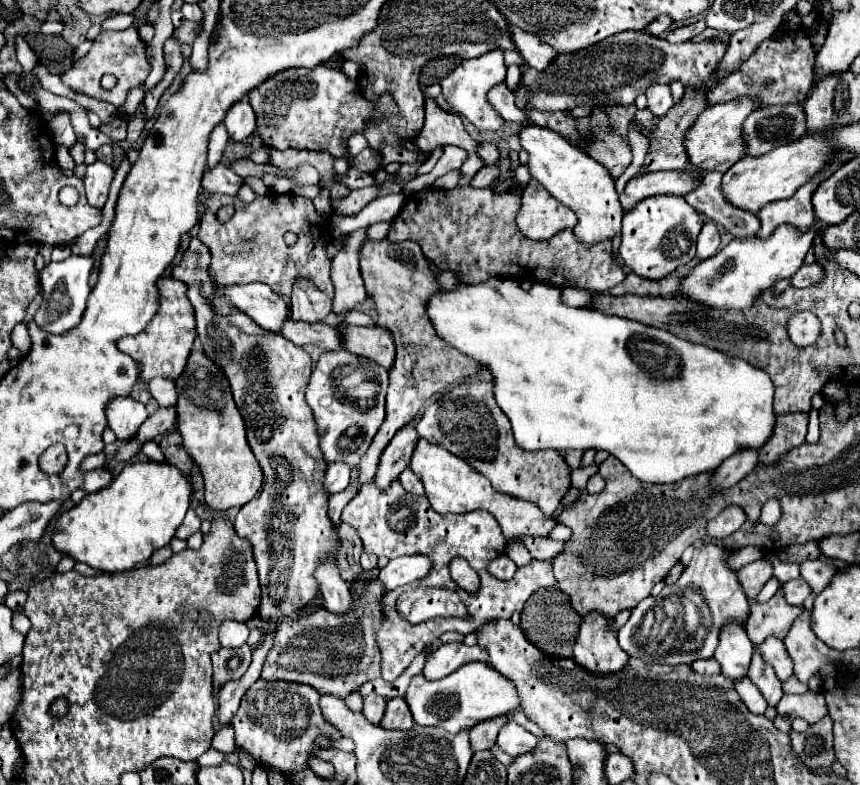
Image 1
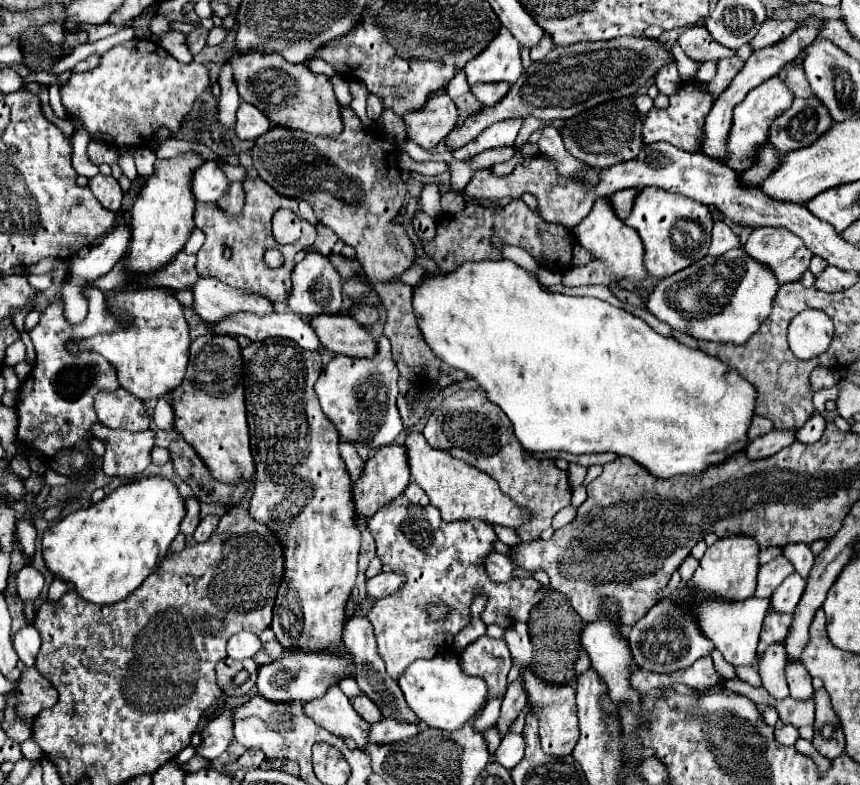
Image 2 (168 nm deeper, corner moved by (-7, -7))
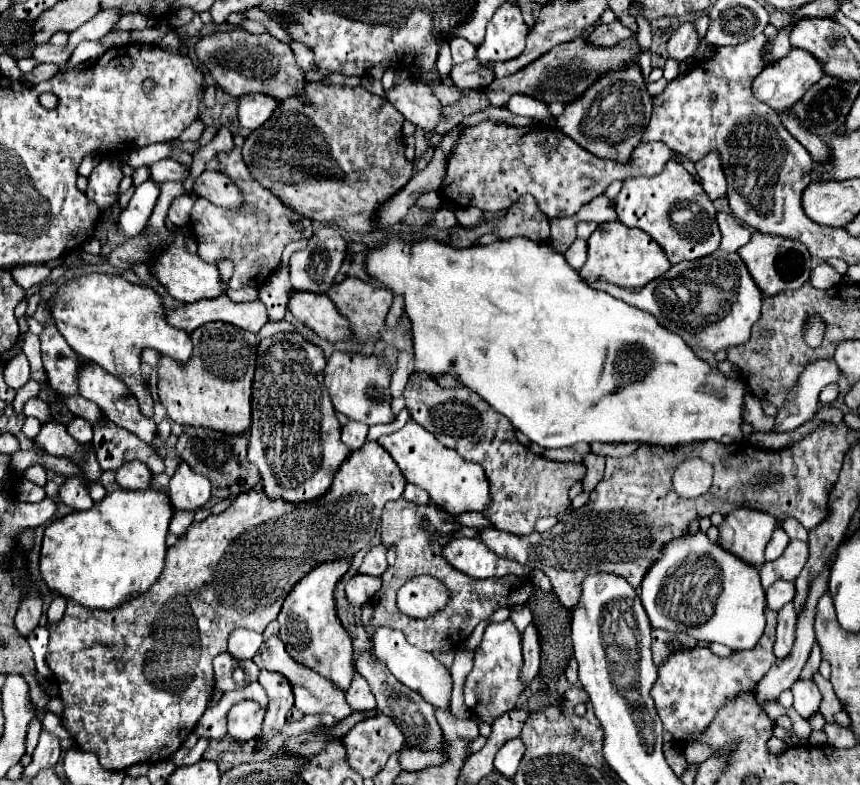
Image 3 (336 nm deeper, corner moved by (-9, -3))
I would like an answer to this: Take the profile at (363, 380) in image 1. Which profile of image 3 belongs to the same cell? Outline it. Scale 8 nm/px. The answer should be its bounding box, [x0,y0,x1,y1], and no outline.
[325,350,395,426]

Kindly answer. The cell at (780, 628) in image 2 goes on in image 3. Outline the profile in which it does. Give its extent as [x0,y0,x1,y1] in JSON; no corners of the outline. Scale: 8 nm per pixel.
[651,608,777,740]

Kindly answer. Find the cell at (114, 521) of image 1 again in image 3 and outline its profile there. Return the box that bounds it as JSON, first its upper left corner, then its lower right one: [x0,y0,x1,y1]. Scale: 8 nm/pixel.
[39,490,173,610]

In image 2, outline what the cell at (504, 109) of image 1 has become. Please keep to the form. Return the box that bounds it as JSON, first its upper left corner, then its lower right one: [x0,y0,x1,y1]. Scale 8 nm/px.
[471,82,509,106]

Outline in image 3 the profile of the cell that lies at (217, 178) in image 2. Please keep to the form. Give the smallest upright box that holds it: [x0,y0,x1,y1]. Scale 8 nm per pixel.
[149,158,189,184]

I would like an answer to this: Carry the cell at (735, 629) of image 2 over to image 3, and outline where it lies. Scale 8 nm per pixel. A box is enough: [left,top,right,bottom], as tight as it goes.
[639,530,765,650]

